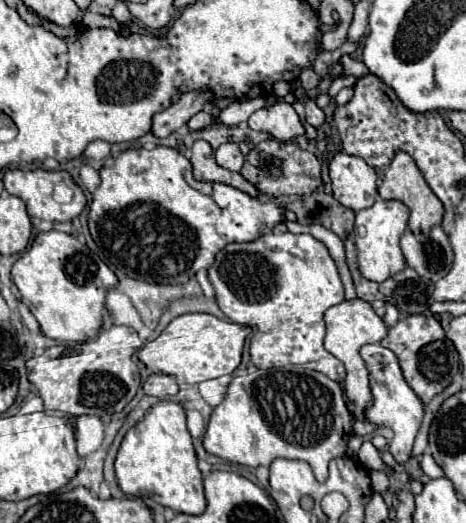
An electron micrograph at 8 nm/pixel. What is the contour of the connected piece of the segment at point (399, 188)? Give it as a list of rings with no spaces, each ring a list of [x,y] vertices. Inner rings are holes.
[[[398,151],[396,157],[392,159],[392,163],[388,165],[388,169],[384,173],[384,179],[382,179],[382,185],[378,187],[378,193],[380,193],[382,199],[398,199],[410,209],[412,223],[408,223],[408,227],[412,229],[412,233],[426,233],[426,231],[430,231],[430,227],[434,227],[442,221],[442,215],[444,215],[442,201],[428,187],[428,183],[422,177],[416,161],[404,151]]]

